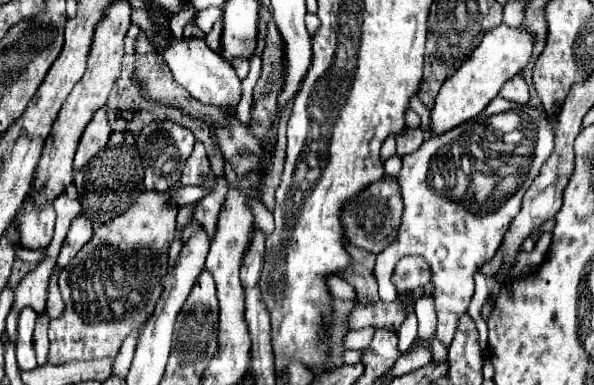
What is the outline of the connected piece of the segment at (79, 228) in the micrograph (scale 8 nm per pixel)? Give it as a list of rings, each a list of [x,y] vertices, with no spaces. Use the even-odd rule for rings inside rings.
[[[76,217],[70,225],[70,231],[64,239],[64,245],[62,245],[62,251],[58,255],[58,261],[56,261],[56,267],[62,269],[68,265],[68,261],[82,249],[82,245],[86,245],[90,241],[94,233],[94,227],[92,227],[92,221],[86,219],[86,217]]]

